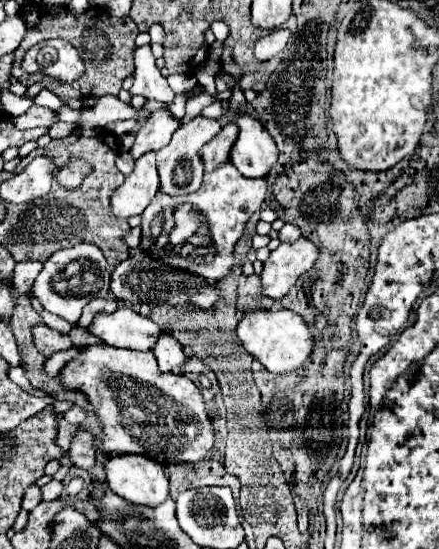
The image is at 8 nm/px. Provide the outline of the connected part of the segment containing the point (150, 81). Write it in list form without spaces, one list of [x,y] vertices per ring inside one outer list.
[[[137,46],[133,50],[133,58],[135,58],[135,74],[133,74],[135,82],[129,92],[159,100],[163,104],[173,102],[175,92],[169,88],[167,78],[159,72],[151,46]]]

